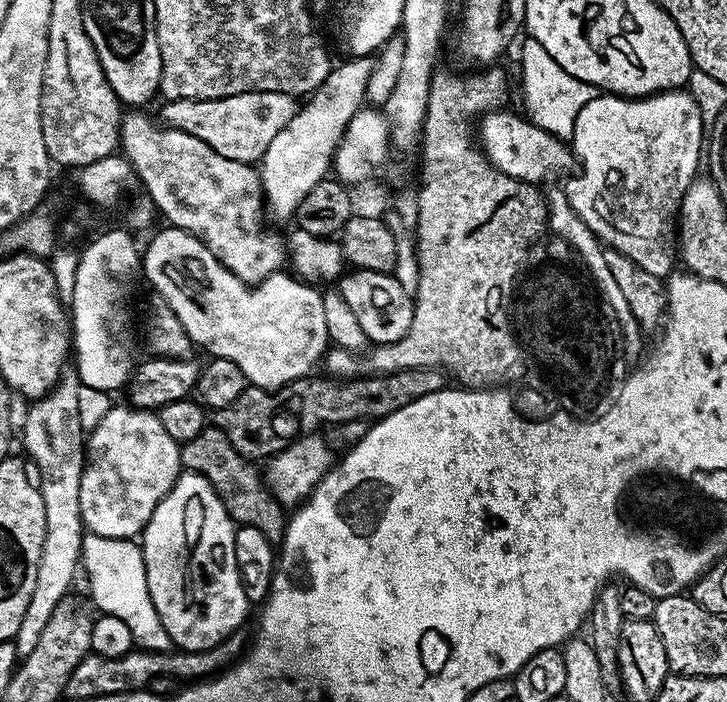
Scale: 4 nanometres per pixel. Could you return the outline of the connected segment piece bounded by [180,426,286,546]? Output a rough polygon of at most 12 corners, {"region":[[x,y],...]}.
{"region":[[215,426],[180,445],[237,525],[284,541],[286,508]]}

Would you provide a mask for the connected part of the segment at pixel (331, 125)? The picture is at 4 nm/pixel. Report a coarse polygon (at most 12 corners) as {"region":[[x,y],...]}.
{"region":[[353,57],[278,130],[258,171],[265,207],[295,215],[331,171],[375,61]]}

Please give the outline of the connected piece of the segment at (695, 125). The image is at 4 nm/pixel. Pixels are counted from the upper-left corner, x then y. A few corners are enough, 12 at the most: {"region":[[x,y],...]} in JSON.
{"region":[[688,90],[598,94],[570,206],[601,245],[673,275],[706,127]]}

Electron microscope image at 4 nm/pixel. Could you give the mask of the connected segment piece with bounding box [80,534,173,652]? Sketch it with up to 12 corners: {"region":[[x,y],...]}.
{"region":[[85,535],[95,611],[122,618],[137,649],[173,647],[135,539]]}

